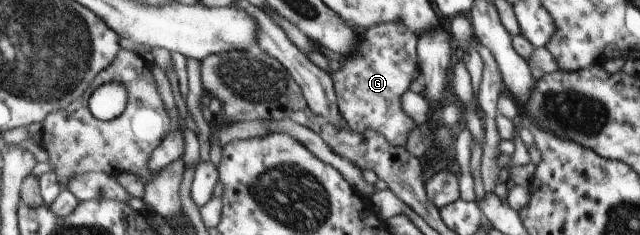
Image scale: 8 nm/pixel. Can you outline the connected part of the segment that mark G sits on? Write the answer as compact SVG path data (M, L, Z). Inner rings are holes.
M402 22L382 23L361 32L356 52L338 58L340 70L331 74L340 118L352 132L380 132L392 146L406 146L414 120L402 110L401 96L410 84L421 77L421 60L417 54L420 36L410 32Z

